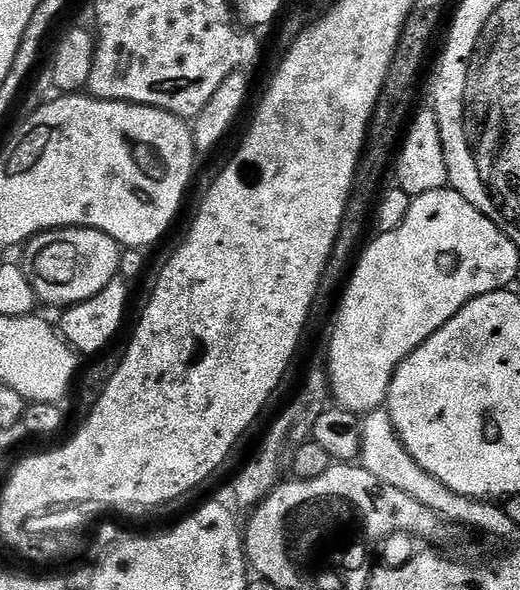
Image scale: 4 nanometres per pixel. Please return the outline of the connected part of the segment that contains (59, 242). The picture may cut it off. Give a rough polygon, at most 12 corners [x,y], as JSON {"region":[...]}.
{"region":[[92,227],[27,240],[36,300],[58,309],[119,275],[121,244]]}

